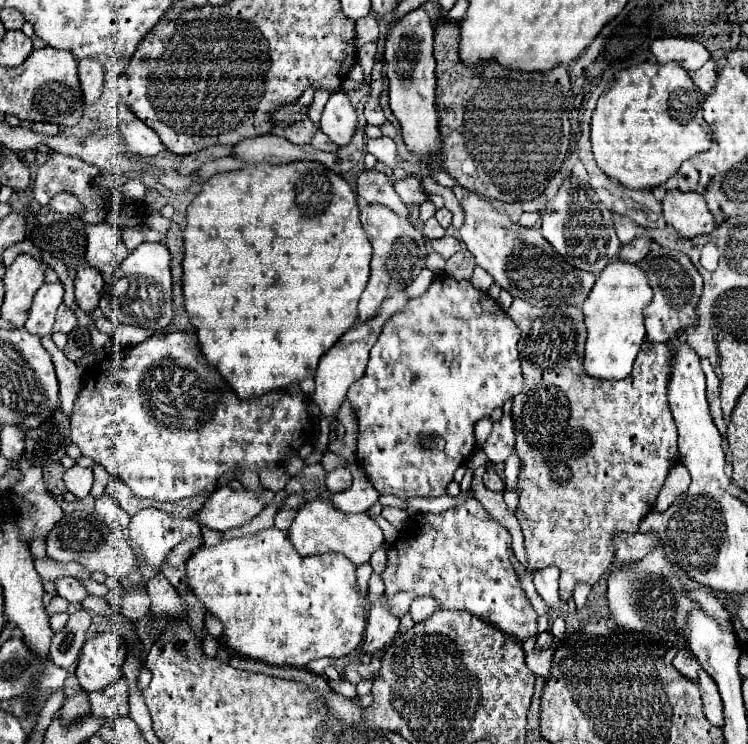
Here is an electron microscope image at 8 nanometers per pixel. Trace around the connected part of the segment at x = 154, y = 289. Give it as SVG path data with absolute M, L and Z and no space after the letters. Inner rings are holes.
M144 242L130 252L122 262L122 278L112 284L104 284L100 296L100 310L114 324L140 326L152 332L164 330L172 320L172 278L170 278L170 254L162 242Z

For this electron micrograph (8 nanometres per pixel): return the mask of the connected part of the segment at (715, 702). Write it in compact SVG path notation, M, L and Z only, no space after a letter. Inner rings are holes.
M698 672L698 686L700 686L700 694L702 694L702 702L704 702L704 716L710 724L714 726L724 726L724 716L722 716L722 700L716 688L716 682L704 672Z

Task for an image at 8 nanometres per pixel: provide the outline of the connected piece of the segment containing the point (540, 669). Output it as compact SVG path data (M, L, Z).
M534 648L534 650L526 652L526 666L528 666L536 676L548 678L552 652L554 652L554 648L548 648L548 650L538 650L538 648Z

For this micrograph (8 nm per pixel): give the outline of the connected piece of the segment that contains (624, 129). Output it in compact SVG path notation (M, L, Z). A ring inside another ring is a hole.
M668 62L668 64L636 64L632 68L626 68L618 74L614 86L600 96L596 110L592 114L592 152L596 158L596 164L602 172L606 172L610 178L618 180L626 188L642 190L642 188L654 188L664 184L668 178L672 178L682 162L694 158L696 154L708 150L712 146L712 132L708 124L702 118L702 104L704 94L696 88L692 78L680 64Z

